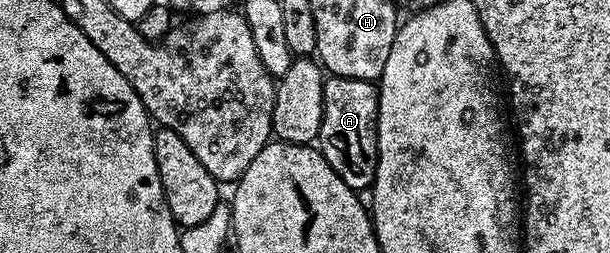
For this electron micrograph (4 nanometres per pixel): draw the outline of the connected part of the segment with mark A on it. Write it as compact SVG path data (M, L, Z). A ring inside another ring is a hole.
M326 77L323 88L323 120L317 133L316 145L327 164L335 168L339 180L352 190L359 191L372 187L377 171L377 96L379 90L372 82L350 78Z

